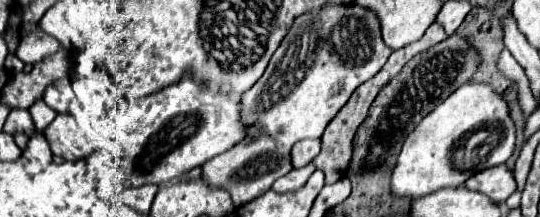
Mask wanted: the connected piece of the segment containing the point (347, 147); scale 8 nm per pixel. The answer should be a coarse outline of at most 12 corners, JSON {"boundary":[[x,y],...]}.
{"boundary":[[442,24],[388,58],[358,86],[322,134],[314,160],[338,182],[352,160],[352,140],[378,92],[420,50],[446,40]]}

